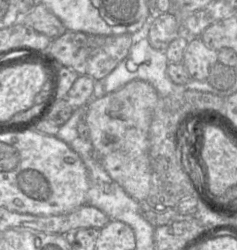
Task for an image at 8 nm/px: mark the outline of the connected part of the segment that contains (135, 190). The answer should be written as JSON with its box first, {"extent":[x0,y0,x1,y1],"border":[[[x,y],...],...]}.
{"extent":[86,79,160,203],"border":[[[140,79],[132,80],[122,88],[106,93],[103,97],[91,99],[87,103],[86,122],[97,156],[105,171],[117,182],[125,192],[138,202],[144,203],[148,196],[151,183],[151,163],[149,157],[148,134],[153,111],[159,101],[160,95],[148,82]]]}

